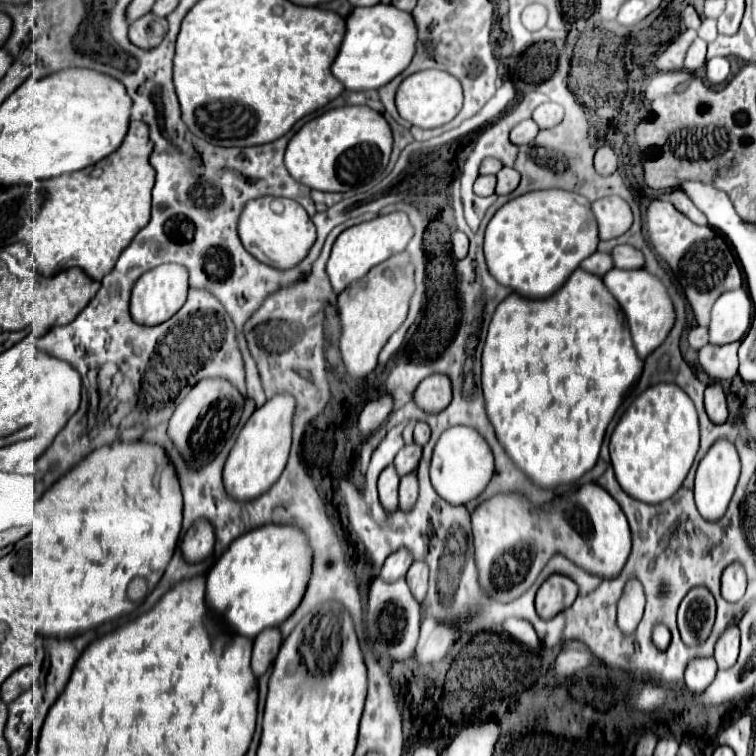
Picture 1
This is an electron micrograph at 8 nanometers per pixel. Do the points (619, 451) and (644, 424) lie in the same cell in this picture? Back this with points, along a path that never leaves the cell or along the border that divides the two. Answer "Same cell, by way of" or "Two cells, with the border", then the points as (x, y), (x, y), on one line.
Same cell, by way of (638, 458)

